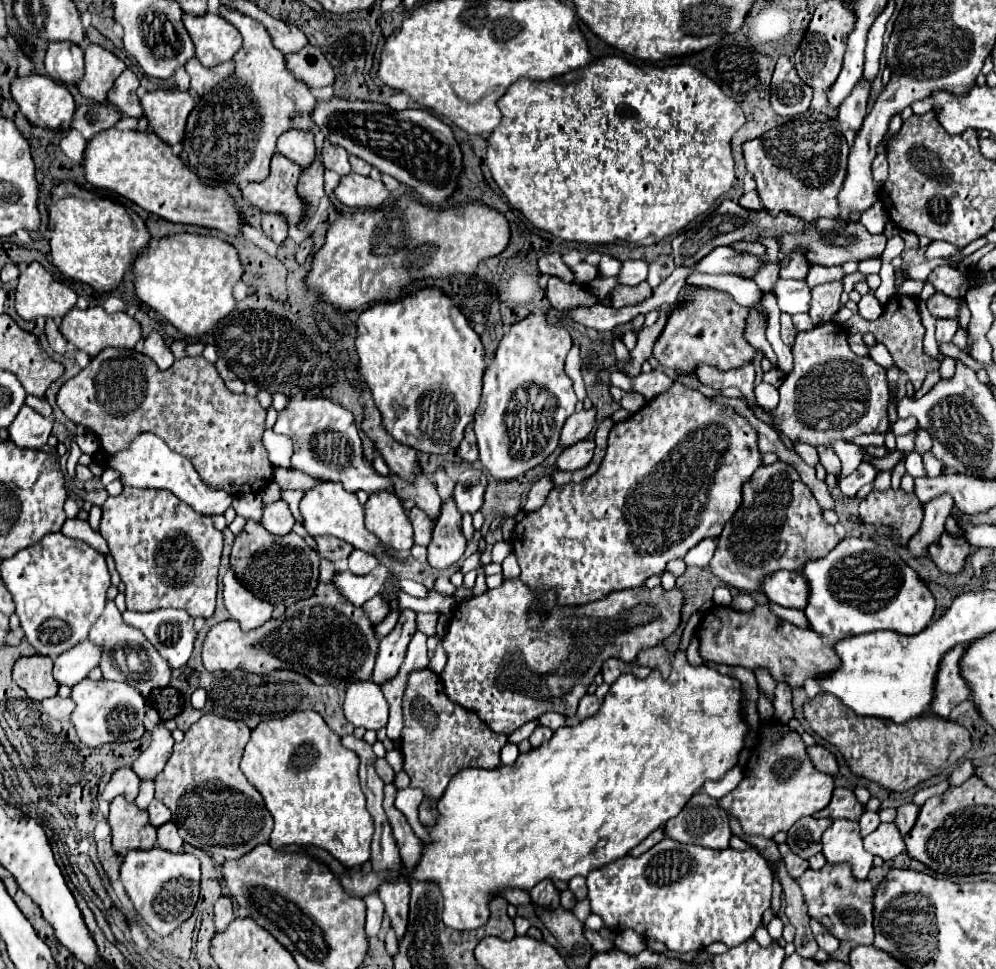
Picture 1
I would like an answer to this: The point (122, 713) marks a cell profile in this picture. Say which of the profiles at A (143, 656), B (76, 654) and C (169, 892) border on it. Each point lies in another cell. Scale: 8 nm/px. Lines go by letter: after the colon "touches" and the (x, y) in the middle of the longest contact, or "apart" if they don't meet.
A: touches (118, 681)
B: touches (79, 681)
C: apart

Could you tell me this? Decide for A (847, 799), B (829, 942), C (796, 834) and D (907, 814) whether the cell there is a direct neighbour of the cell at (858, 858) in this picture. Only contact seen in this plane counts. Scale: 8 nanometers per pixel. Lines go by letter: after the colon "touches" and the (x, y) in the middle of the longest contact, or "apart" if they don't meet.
A: touches (846, 819)
B: apart
C: touches (822, 834)
D: apart

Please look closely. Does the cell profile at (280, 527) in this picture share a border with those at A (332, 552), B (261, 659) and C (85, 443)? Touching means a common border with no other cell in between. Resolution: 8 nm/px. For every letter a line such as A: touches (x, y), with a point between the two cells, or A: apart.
A: apart
B: apart
C: apart

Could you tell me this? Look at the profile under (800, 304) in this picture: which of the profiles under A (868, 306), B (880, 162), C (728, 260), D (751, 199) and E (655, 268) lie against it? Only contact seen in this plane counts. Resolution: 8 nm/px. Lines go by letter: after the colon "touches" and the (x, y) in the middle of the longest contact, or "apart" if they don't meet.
A: apart
B: apart
C: apart
D: apart
E: apart

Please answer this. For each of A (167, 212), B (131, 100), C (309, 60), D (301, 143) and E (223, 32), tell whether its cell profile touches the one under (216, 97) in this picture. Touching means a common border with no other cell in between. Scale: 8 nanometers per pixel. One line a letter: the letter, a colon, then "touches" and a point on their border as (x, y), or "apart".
A: touches (192, 170)
B: apart
C: touches (294, 74)
D: touches (291, 129)
E: touches (236, 29)

